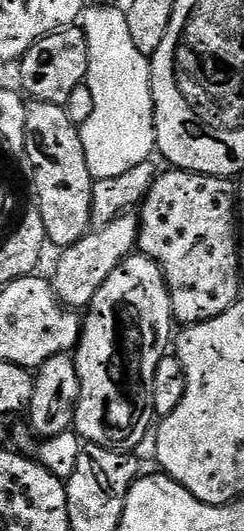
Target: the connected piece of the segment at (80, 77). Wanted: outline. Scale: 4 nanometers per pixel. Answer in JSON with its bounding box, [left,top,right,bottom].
[18,24,88,106]

